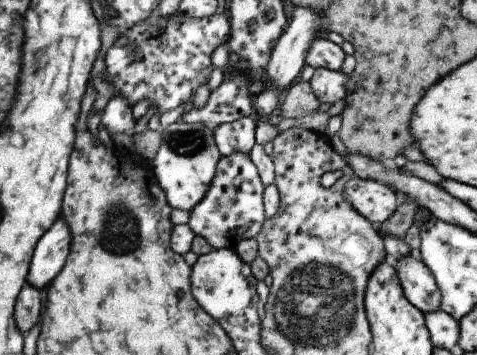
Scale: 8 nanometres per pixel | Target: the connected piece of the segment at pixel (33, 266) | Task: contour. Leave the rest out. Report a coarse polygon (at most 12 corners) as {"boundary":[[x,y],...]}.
{"boundary":[[57,219],[31,257],[27,284],[39,290],[61,272],[71,233]]}

